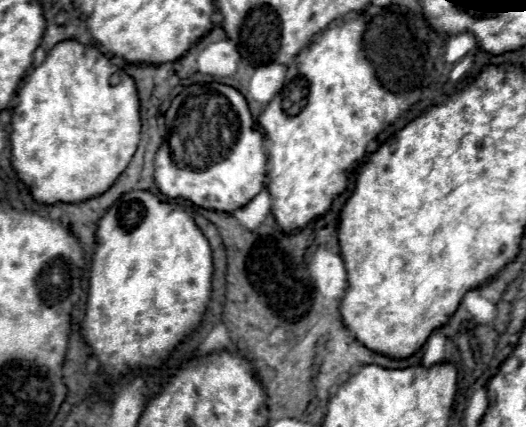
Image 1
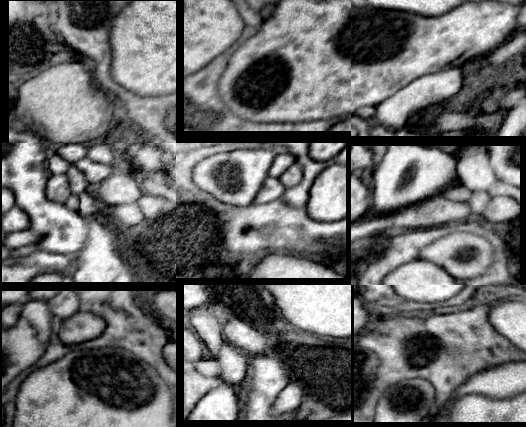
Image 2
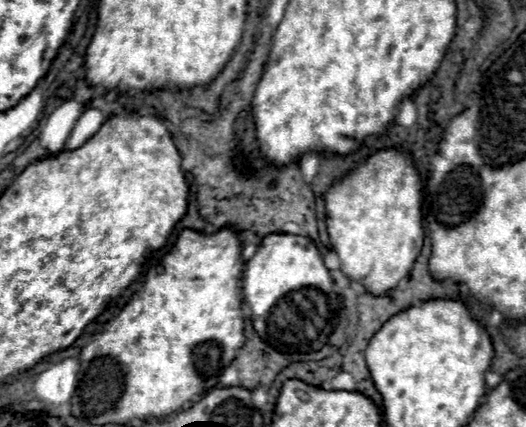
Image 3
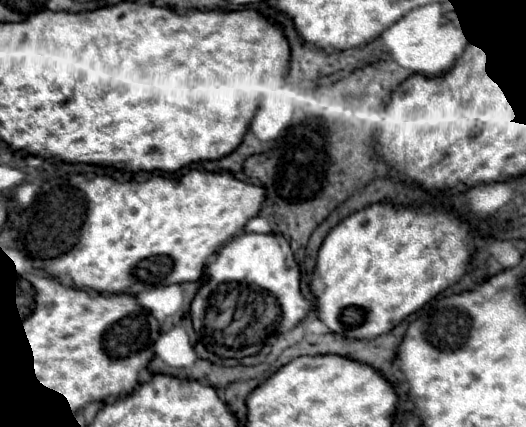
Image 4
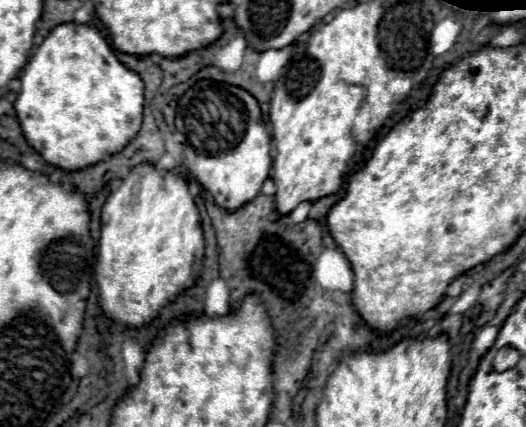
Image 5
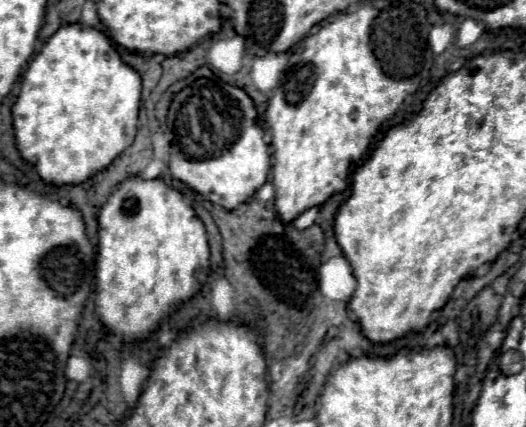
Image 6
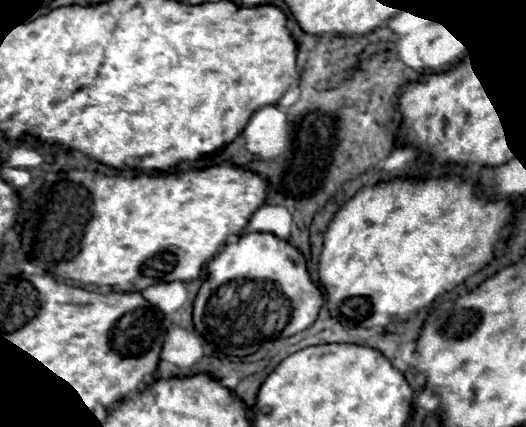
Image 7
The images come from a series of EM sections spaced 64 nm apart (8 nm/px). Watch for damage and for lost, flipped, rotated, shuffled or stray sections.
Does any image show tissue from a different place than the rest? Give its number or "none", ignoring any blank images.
2

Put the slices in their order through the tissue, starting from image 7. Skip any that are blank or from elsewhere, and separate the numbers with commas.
7, 1, 4, 6, 5, 3

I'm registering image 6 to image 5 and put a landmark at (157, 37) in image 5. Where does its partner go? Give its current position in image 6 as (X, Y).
(162, 32)

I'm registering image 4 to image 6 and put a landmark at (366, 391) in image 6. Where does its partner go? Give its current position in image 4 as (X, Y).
(325, 19)

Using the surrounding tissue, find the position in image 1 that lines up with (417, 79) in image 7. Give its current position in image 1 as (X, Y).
(261, 418)

